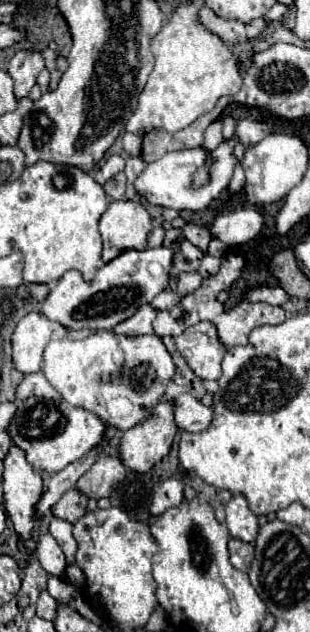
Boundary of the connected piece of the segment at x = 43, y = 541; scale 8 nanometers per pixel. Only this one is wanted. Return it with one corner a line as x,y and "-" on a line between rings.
43,533
39,543
37,543
37,557
41,567
49,573
49,575
61,575
67,567
65,555
61,551
61,547
57,545
57,541
53,539
51,533

